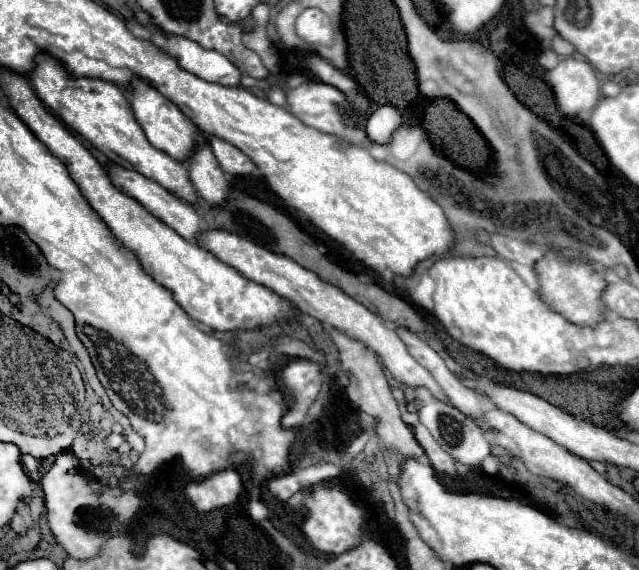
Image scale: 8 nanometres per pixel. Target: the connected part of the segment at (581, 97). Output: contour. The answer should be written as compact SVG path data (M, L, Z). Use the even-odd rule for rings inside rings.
M563 59L547 73L547 83L555 93L561 113L567 117L593 109L601 99L599 79L585 59Z

